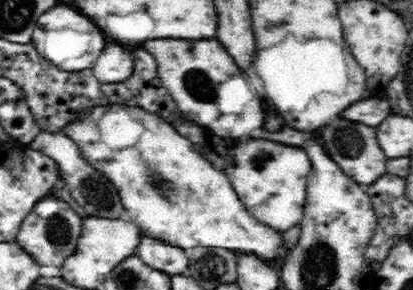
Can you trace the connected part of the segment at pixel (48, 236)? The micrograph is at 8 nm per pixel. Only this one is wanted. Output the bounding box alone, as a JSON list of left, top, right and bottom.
[17,195,84,266]

